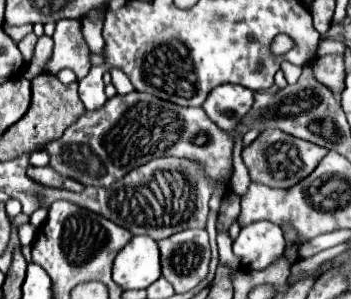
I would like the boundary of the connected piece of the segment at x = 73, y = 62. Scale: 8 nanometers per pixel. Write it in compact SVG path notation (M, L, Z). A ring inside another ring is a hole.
M74 19L58 21L52 39L54 53L46 63L46 71L58 73L60 69L70 69L78 81L84 78L91 68L90 49L80 33L80 23Z

